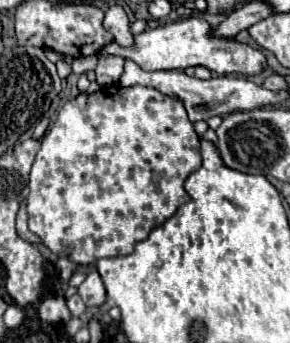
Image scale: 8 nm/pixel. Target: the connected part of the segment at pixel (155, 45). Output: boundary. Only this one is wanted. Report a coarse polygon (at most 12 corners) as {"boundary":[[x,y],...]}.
{"boundary":[[202,17],[114,41],[100,53],[142,69],[202,65],[218,75],[260,75],[266,57],[236,39],[216,37]]}

